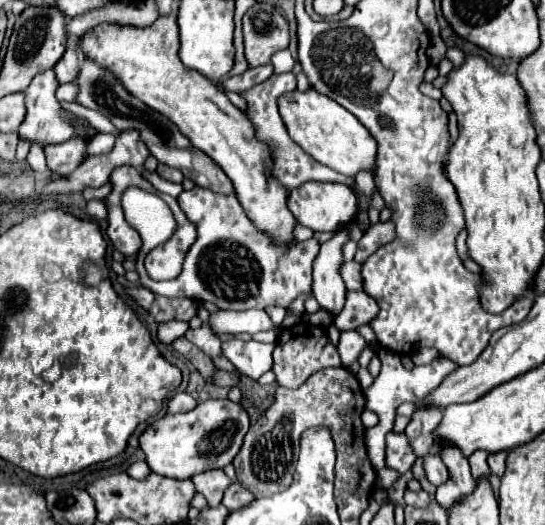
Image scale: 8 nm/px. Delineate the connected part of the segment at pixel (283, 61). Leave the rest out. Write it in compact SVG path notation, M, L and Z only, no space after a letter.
M278 52L272 60L274 66L274 74L284 74L284 72L292 72L294 68L294 58L290 56L290 52Z

